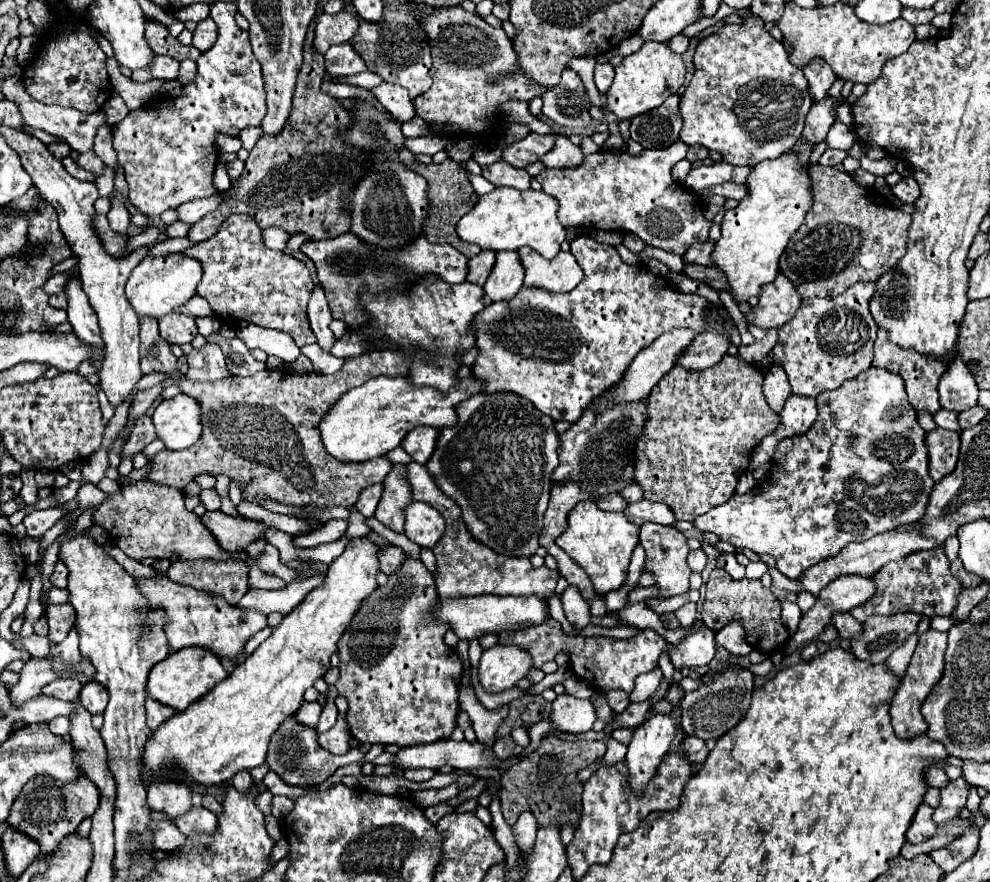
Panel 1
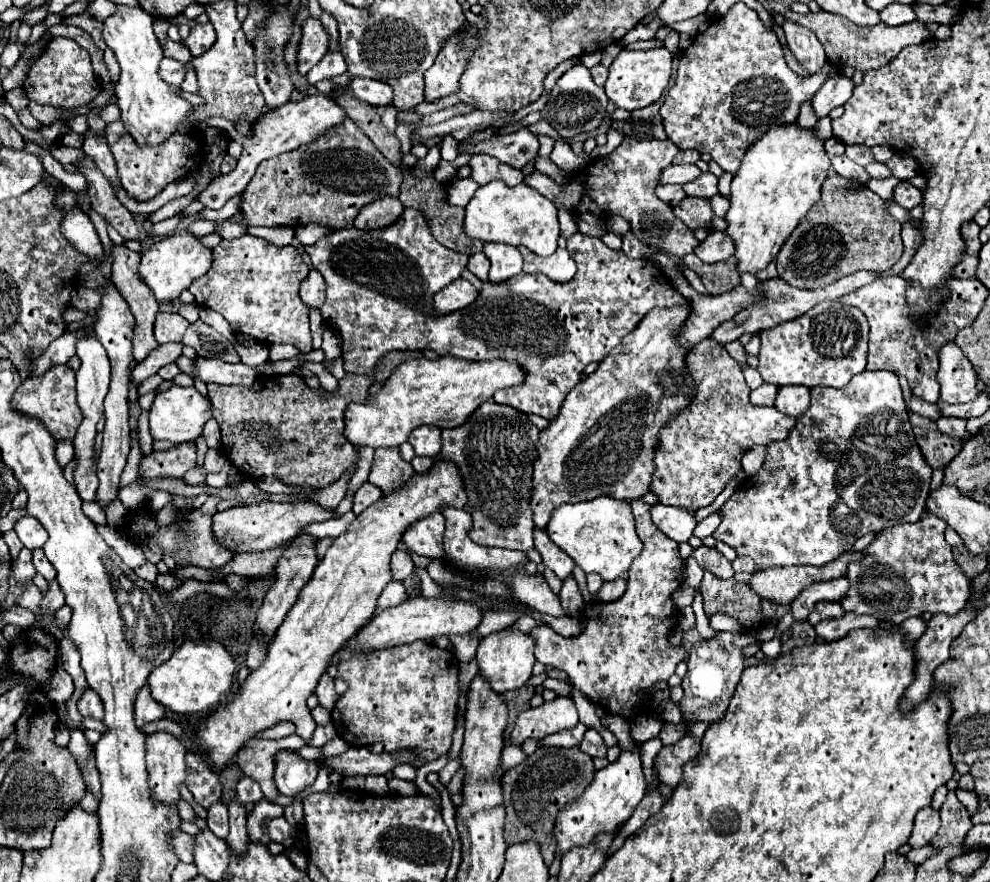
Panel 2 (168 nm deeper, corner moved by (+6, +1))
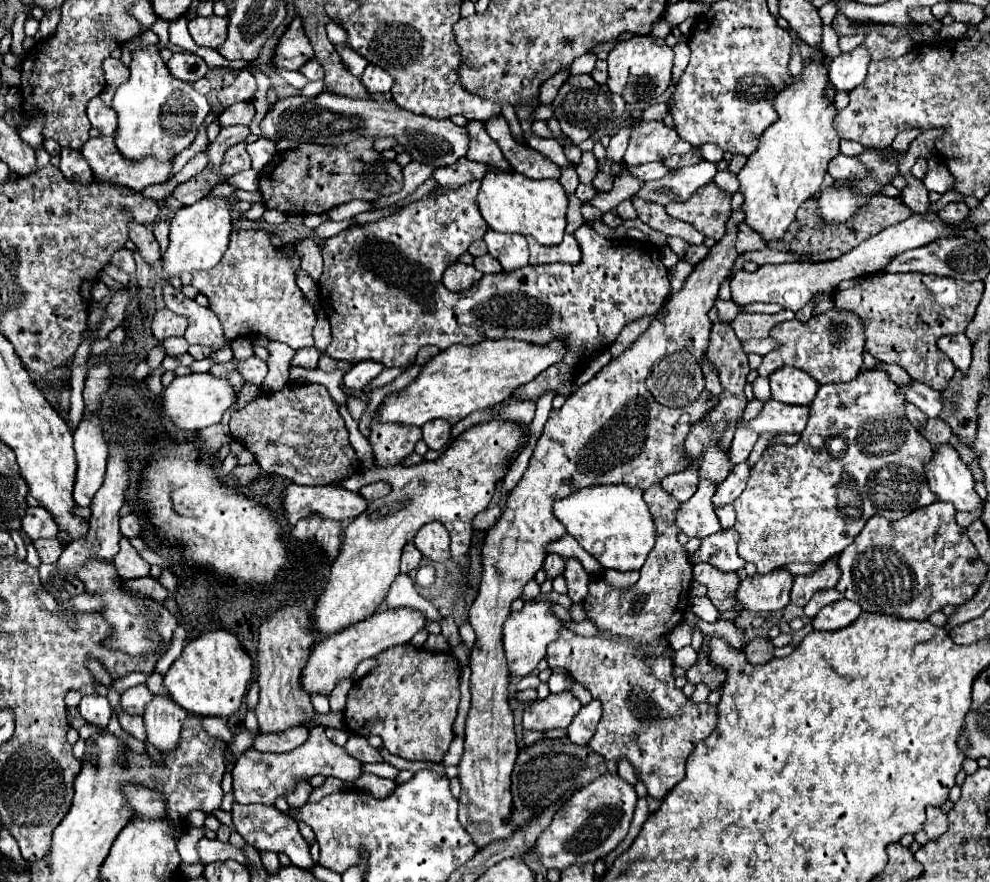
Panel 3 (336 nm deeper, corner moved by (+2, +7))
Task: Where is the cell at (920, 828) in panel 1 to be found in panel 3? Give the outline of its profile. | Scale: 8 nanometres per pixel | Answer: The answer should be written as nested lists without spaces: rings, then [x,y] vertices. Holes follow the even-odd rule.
[[[928,807],[926,809],[926,823],[924,827],[914,835],[914,839],[924,845],[932,839],[938,839],[944,831],[948,829],[948,823],[946,823],[946,815],[942,813],[940,807]]]

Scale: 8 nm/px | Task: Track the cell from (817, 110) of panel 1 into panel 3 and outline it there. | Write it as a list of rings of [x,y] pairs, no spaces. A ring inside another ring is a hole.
[[[860,45],[852,53],[842,53],[828,65],[828,77],[836,91],[850,93],[866,79],[866,69],[870,63],[868,51]]]

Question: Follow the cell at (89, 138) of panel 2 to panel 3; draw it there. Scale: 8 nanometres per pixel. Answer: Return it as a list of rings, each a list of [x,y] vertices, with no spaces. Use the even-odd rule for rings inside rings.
[[[96,97],[88,103],[88,119],[90,119],[92,127],[100,129],[100,135],[114,135],[114,131],[118,127],[114,109],[106,107],[100,97]]]

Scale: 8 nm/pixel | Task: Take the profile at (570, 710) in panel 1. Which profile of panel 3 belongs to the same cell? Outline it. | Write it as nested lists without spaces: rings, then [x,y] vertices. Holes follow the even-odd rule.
[[[570,691],[548,695],[542,701],[536,699],[524,711],[524,729],[566,729],[572,717],[580,711],[580,707],[580,701]]]

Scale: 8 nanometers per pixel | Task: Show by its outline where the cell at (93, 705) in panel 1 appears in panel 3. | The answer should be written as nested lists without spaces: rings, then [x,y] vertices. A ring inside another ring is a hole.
[[[102,695],[82,697],[78,709],[88,723],[94,723],[94,725],[100,725],[100,727],[106,727],[110,717],[112,717],[112,707],[110,707],[108,699],[102,697]]]

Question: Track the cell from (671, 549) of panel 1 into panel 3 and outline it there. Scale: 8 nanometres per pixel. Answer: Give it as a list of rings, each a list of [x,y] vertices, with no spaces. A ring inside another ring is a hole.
[[[660,485],[644,491],[644,501],[654,517],[656,545],[648,553],[640,569],[640,579],[634,585],[634,601],[628,601],[626,589],[612,589],[602,585],[602,579],[590,581],[590,599],[584,599],[584,609],[590,621],[600,631],[618,635],[618,641],[604,637],[580,637],[572,631],[560,631],[558,641],[548,645],[550,669],[566,669],[592,697],[602,701],[604,713],[596,727],[590,747],[606,759],[618,761],[626,757],[646,783],[648,795],[664,799],[684,779],[684,763],[690,751],[712,733],[716,723],[714,707],[708,703],[694,705],[674,685],[674,657],[668,649],[662,655],[648,655],[646,645],[664,639],[684,617],[688,605],[688,589],[692,581],[692,563],[686,549],[678,543],[678,527],[674,525],[674,511],[680,501],[672,499]],[[604,587],[612,601],[604,601]],[[618,597],[618,599],[616,599]],[[658,597],[658,601],[654,601]]]

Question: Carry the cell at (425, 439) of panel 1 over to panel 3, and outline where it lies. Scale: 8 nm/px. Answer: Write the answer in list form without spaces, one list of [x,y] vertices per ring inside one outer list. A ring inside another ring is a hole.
[[[442,419],[428,421],[426,425],[422,425],[422,435],[424,435],[422,439],[430,449],[442,449],[450,439],[450,429],[452,427],[448,421],[442,421]]]

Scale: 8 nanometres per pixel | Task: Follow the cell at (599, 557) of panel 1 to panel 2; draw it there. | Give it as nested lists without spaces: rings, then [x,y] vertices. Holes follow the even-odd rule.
[[[598,497],[574,505],[562,505],[552,511],[548,527],[550,539],[568,553],[586,573],[598,573],[604,581],[628,577],[630,563],[642,553],[642,541],[636,535],[634,515],[628,501]]]

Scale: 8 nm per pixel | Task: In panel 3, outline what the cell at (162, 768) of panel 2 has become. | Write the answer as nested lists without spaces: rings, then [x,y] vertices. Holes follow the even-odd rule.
[[[154,695],[154,701],[150,701],[144,713],[146,741],[160,753],[174,751],[180,743],[180,729],[186,717],[188,713],[180,705],[174,705],[170,697]]]

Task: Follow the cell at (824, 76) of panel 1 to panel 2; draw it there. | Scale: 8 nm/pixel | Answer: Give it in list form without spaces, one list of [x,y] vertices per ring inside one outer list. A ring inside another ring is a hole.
[[[784,21],[782,23],[782,29],[786,33],[788,47],[796,55],[798,63],[808,73],[820,71],[820,67],[826,63],[826,53],[824,53],[822,43],[818,41],[818,37],[810,29],[802,27],[796,21]]]

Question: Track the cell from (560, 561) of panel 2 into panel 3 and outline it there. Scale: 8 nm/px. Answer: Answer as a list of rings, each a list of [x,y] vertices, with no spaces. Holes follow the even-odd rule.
[[[548,553],[548,555],[546,555],[546,561],[544,561],[546,577],[548,577],[548,579],[554,579],[554,577],[562,575],[562,573],[564,573],[564,565],[566,565],[566,561],[564,561],[560,555]]]

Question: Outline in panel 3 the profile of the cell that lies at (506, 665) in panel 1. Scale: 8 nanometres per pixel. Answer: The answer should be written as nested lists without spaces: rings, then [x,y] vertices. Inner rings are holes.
[[[538,601],[538,603],[524,603],[524,607],[516,613],[510,613],[504,623],[504,653],[508,659],[508,671],[514,677],[526,677],[530,675],[538,661],[546,657],[546,645],[558,637],[558,631],[562,629],[562,621],[552,615],[550,601]]]

